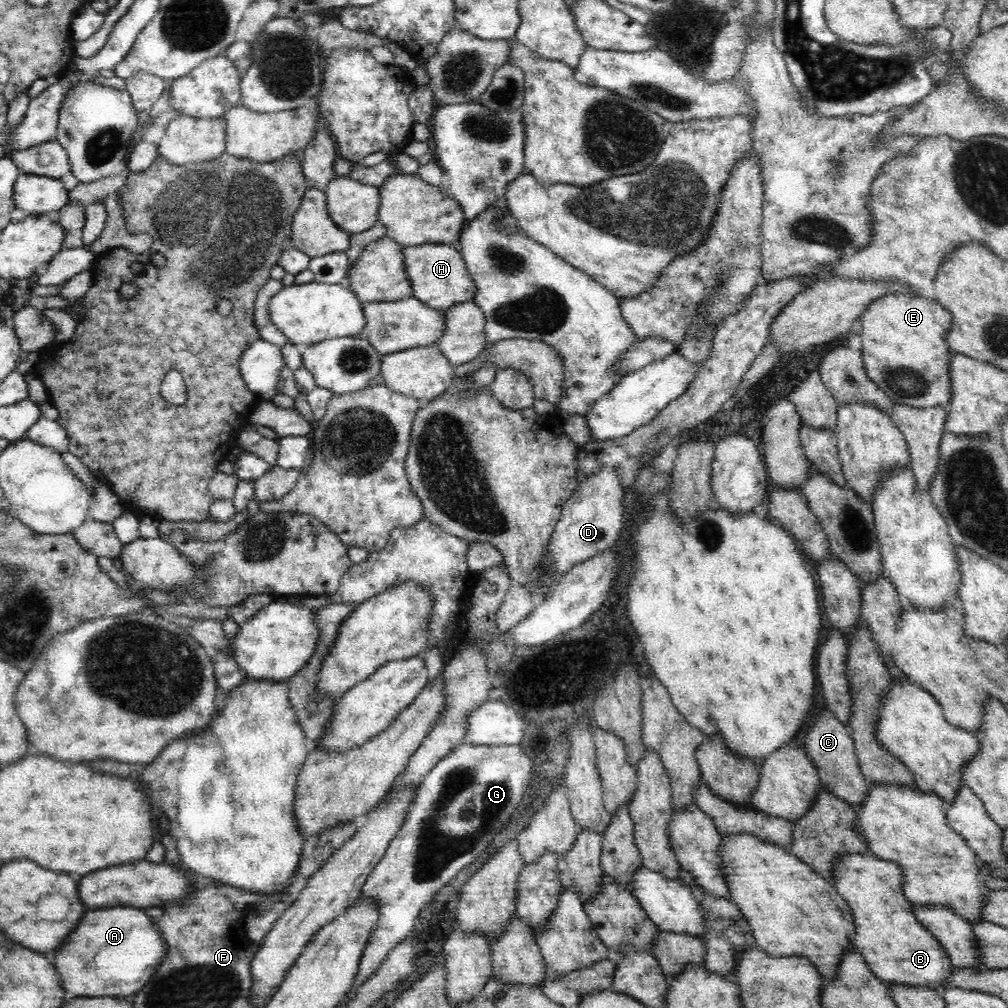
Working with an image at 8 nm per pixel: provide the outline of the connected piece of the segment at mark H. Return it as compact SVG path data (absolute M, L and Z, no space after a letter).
M424 243L418 246L401 246L403 263L412 287L412 297L434 310L450 308L453 304L472 301L475 284L467 271L463 256L454 246Z

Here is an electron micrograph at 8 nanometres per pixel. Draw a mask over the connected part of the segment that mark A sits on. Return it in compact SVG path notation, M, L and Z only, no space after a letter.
M140 908L89 909L50 957L69 996L131 998L153 976L167 951L159 928Z

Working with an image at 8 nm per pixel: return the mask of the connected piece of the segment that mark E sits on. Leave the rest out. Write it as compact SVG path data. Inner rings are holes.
M888 293L874 299L859 318L863 363L874 384L894 402L918 408L949 406L951 399L950 357L945 336L951 329L951 314L934 297L922 293Z

